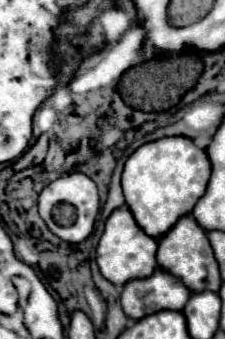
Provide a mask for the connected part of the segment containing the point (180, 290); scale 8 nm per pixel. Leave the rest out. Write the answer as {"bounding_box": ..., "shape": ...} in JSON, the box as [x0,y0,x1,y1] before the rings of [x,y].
{"bounding_box":[122,270,190,320],"shape":[[[156,270],[150,278],[132,280],[122,290],[122,310],[128,318],[140,320],[160,310],[182,310],[190,292],[174,276]]]}

